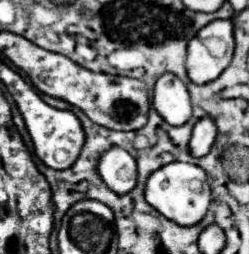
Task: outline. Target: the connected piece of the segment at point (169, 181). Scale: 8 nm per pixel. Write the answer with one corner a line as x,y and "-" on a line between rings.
173,161
169,165
163,165
155,173
151,173
151,177
147,179
147,187
145,187
145,199
163,217
175,221
177,225
191,227
191,225
197,225
205,217
207,207
211,203
211,191
209,191
207,175
201,167

